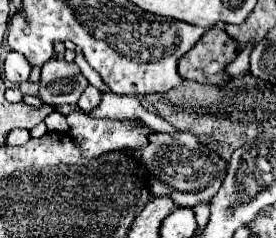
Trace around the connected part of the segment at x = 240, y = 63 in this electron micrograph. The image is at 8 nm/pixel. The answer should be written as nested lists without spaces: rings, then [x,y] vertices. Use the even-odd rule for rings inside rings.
[[[245,46],[237,58],[226,68],[227,74],[232,79],[241,77],[242,73],[249,71],[249,58],[253,46]]]

